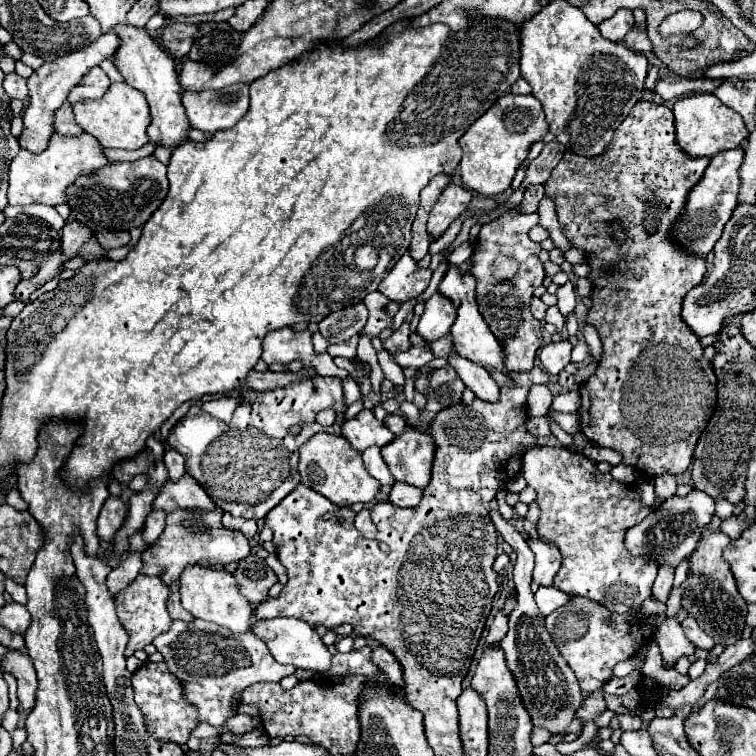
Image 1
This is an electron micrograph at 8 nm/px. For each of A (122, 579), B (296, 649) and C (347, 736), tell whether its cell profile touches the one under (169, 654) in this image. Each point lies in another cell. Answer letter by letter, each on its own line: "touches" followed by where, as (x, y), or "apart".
A: apart
B: touches (270, 651)
C: touches (255, 683)

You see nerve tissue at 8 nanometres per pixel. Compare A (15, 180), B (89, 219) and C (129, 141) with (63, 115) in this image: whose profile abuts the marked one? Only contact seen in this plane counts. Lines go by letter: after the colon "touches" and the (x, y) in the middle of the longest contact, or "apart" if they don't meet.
A: touches (69, 135)
B: apart
C: touches (75, 119)

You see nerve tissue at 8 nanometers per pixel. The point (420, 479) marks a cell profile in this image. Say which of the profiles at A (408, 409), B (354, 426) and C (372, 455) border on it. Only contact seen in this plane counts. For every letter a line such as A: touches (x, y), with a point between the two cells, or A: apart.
A: touches (417, 428)
B: touches (389, 441)
C: touches (386, 464)

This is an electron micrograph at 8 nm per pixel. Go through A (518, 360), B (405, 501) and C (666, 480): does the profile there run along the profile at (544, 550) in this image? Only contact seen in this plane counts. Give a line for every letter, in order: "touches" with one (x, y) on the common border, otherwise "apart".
A: apart
B: apart
C: apart

